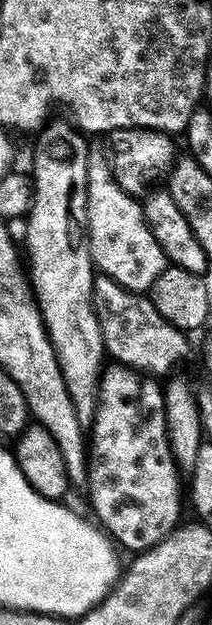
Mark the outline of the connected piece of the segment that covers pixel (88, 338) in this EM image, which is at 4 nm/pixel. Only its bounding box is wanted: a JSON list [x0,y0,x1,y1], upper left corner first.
[26,126,104,385]

